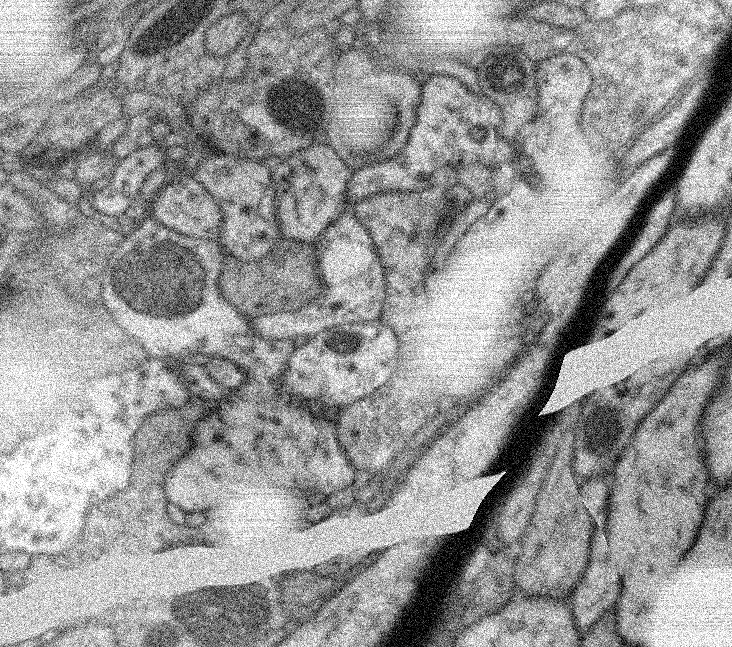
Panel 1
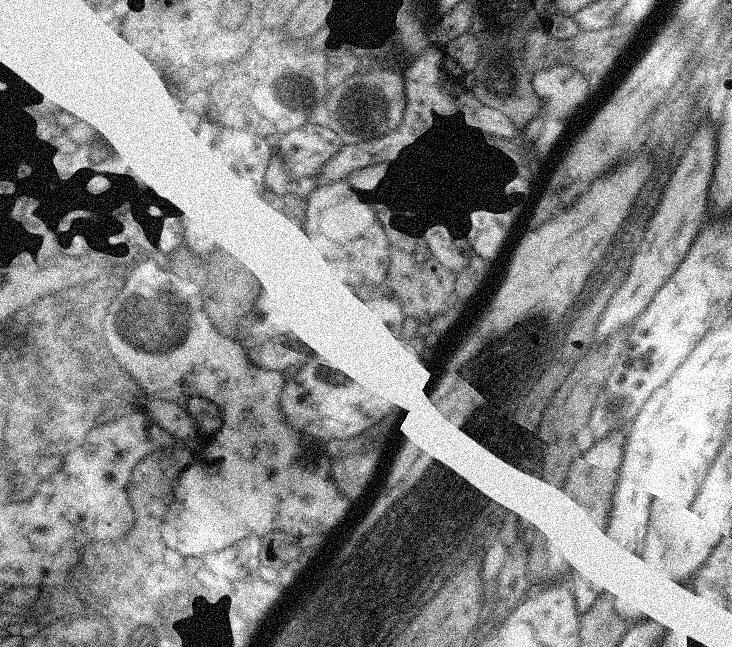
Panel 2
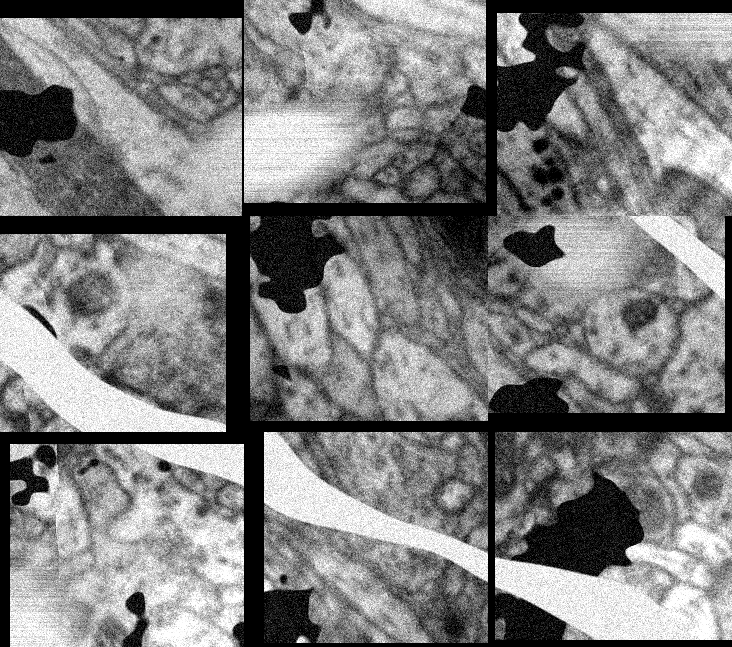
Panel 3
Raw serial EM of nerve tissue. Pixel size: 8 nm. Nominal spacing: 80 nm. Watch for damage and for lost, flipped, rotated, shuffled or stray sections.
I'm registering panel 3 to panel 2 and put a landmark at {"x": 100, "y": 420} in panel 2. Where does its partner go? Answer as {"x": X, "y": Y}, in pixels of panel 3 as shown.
{"x": 147, "y": 389}

